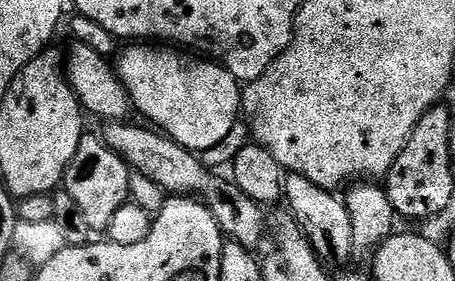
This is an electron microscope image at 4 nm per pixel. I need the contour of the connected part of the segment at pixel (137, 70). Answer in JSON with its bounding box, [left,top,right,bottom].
[116,42,242,154]

